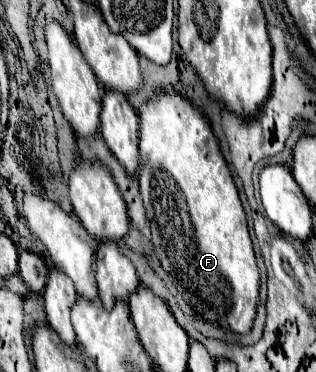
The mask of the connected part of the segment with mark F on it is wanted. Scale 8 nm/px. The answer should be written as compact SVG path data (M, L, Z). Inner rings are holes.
M156 90L154 96L144 102L138 108L140 114L140 172L138 172L138 180L140 180L140 192L142 192L142 200L144 200L144 208L146 208L146 216L152 224L152 242L154 242L154 250L164 266L164 270L172 276L172 280L178 286L178 292L186 298L186 302L198 312L202 314L204 320L208 322L218 322L220 326L234 330L238 334L246 334L252 328L254 316L256 316L256 302L258 302L258 266L256 266L256 256L254 256L254 248L252 248L252 240L250 240L250 232L248 232L248 222L246 222L246 212L242 208L236 184L232 180L232 174L228 170L228 164L222 156L220 144L212 132L212 126L208 122L208 118L202 114L202 110L198 110L188 98L184 98L178 92L166 92L166 90Z

